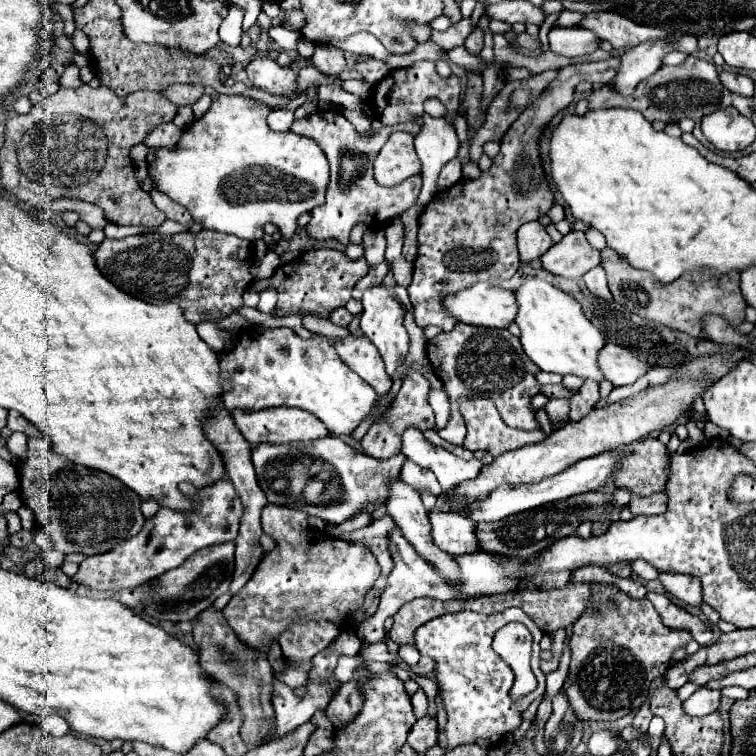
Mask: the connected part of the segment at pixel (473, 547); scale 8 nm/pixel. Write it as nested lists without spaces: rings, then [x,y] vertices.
[[[429,512],[429,520],[433,526],[433,540],[445,552],[453,556],[479,552],[479,540],[475,536],[475,526],[465,516],[455,512]]]

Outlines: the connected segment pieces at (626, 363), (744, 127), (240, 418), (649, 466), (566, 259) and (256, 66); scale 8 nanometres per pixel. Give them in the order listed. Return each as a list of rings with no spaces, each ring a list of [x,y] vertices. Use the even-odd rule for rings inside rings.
[[[607,344],[599,356],[599,366],[613,386],[629,386],[635,384],[637,378],[647,374],[653,364],[639,360],[639,356],[627,348]]]
[[[725,108],[703,116],[701,130],[715,148],[731,152],[743,150],[755,138],[753,122],[735,112],[735,108]]]
[[[267,408],[263,412],[235,410],[233,420],[249,444],[261,444],[261,442],[291,444],[291,442],[307,442],[307,440],[319,440],[319,438],[331,436],[327,426],[319,418],[315,418],[309,412],[303,412],[299,408]]]
[[[657,438],[637,440],[629,444],[613,472],[615,488],[625,488],[637,496],[665,492],[669,454]]]
[[[571,230],[559,244],[553,244],[541,258],[543,270],[565,276],[565,278],[581,278],[585,272],[599,264],[599,250],[591,248],[585,234],[579,230]]]
[[[257,56],[245,68],[249,84],[271,96],[295,98],[297,96],[297,74],[291,68],[281,68],[269,56]]]

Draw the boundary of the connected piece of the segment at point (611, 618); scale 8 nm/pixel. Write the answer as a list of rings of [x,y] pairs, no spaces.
[[[591,584],[591,600],[589,600],[589,604],[587,604],[583,616],[573,624],[573,636],[569,638],[569,646],[571,646],[573,654],[571,654],[569,674],[567,674],[567,680],[565,680],[565,684],[563,684],[563,690],[567,692],[567,696],[569,696],[569,700],[571,700],[571,706],[573,706],[573,710],[575,710],[575,714],[577,714],[579,718],[583,718],[583,720],[605,720],[605,722],[623,718],[623,716],[627,716],[627,714],[635,714],[635,712],[641,708],[641,704],[647,700],[651,682],[667,672],[673,652],[675,652],[677,648],[685,648],[685,646],[689,644],[689,640],[691,640],[691,634],[689,634],[687,630],[669,630],[667,626],[663,626],[663,624],[659,622],[659,614],[655,612],[653,604],[651,604],[647,598],[635,600],[635,598],[627,596],[625,592],[621,592],[621,590],[615,588],[615,586],[609,586],[609,584]]]

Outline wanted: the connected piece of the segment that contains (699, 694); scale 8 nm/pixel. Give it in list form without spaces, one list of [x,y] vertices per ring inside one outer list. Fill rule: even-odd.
[[[701,686],[689,700],[683,702],[683,710],[691,716],[707,716],[719,708],[719,702],[721,702],[719,690],[709,690]]]

